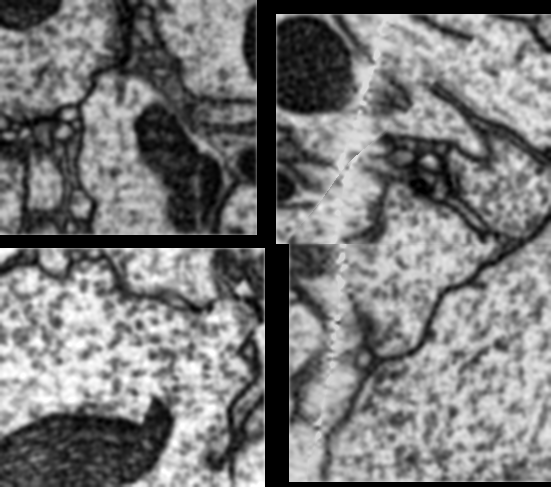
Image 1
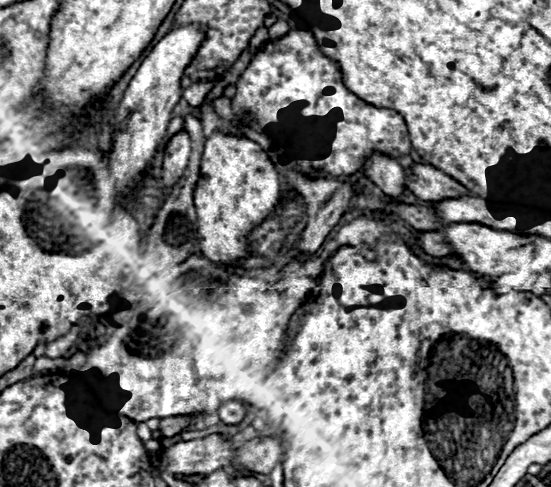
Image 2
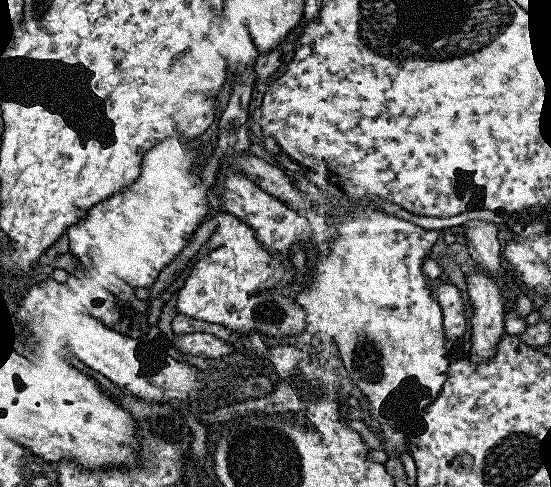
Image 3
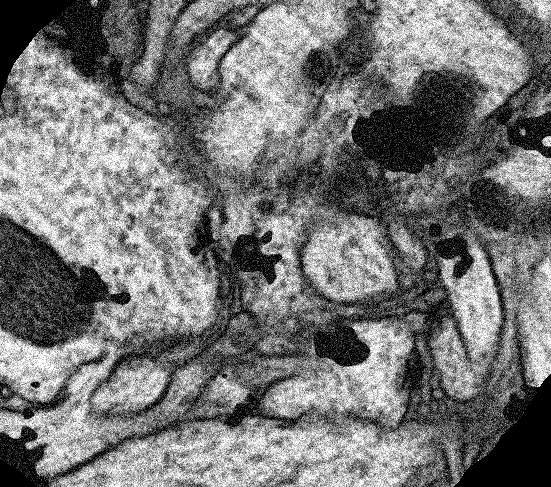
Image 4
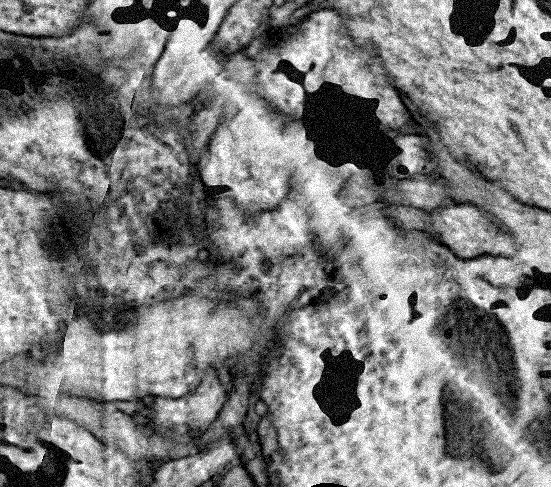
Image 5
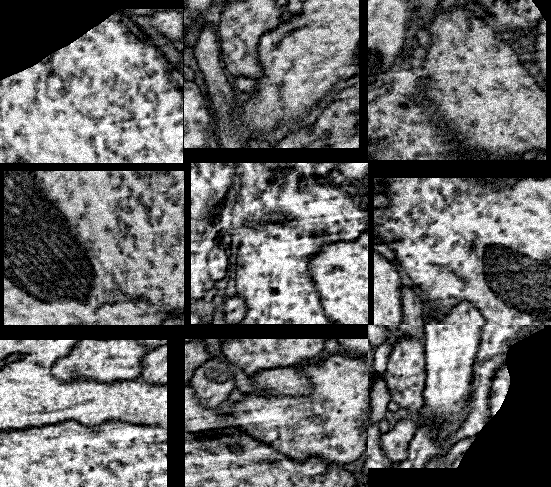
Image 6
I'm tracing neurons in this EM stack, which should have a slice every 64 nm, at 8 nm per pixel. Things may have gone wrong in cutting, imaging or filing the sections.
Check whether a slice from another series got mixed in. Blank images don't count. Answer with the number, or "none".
none

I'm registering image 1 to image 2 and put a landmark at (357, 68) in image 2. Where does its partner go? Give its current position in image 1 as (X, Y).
(465, 307)

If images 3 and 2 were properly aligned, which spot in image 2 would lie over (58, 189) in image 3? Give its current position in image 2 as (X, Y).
(356, 20)

